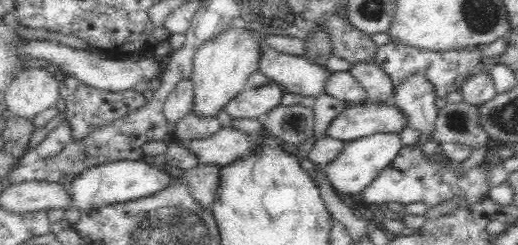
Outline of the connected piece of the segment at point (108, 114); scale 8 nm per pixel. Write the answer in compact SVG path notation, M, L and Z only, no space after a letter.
M62 71L60 73L62 76L59 79L59 95L66 105L64 120L70 127L72 142L84 140L86 136L94 132L95 128L113 123L115 120L129 115L133 110L142 108L147 103L144 95L136 92L134 88L122 92L104 91L88 86L69 72Z

